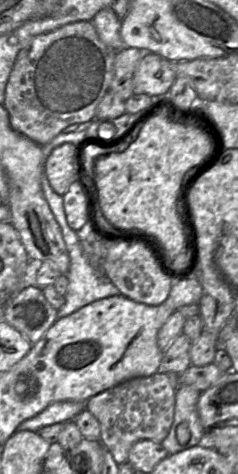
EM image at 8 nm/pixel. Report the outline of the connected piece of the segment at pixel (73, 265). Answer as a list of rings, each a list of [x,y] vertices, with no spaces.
[[[44,172],[42,175],[41,186],[49,207],[61,228],[63,239],[70,257],[70,266],[66,274],[69,280],[68,290],[65,295],[64,305],[58,309],[57,318],[68,316],[96,300],[121,294],[118,288],[109,281],[107,277],[100,275],[89,263],[82,249],[79,233],[73,230],[67,222],[63,196],[53,190]]]

